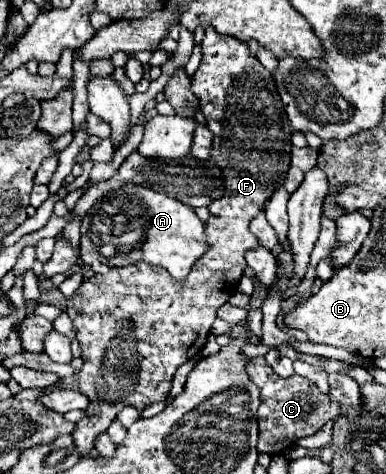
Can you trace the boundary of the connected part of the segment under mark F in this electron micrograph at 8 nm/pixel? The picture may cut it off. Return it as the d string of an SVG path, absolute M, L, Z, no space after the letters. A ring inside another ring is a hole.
M205 29L203 61L201 61L197 73L191 77L191 91L199 97L199 101L201 101L201 113L203 113L203 117L205 117L205 121L207 121L207 127L209 127L209 129L213 131L213 135L215 135L211 153L213 153L213 159L217 161L217 165L221 167L223 179L225 179L225 195L209 205L211 217L209 217L209 221L207 221L205 233L207 233L207 241L209 241L211 247L209 247L209 251L193 265L191 273L189 273L183 281L169 279L169 273L167 273L165 269L161 269L161 267L151 267L151 265L147 265L147 263L137 263L137 265L127 265L127 267L115 267L115 269L109 269L109 273L105 273L105 275L93 275L91 279L85 279L83 285L77 289L77 293L67 301L67 315L71 317L71 321L73 321L75 329L77 329L77 341L79 341L79 345L81 345L81 357L83 357L83 361L85 361L85 363L83 363L83 369L79 371L79 391L89 397L89 407L85 409L87 415L75 423L75 433L73 433L77 451L79 451L81 455L89 455L89 451L93 449L95 437L97 437L99 433L107 431L107 427L117 419L117 413L119 413L125 405L131 405L131 407L135 407L137 411L143 411L143 409L149 407L151 403L163 401L163 399L169 395L169 391L171 391L171 381L173 381L173 375L175 375L177 367L183 365L185 361L189 361L191 357L199 355L199 351L203 349L203 345L205 345L205 341L207 341L207 337L209 337L209 329L211 329L211 325L213 325L213 321L215 321L215 317L217 317L217 309L219 309L221 305L225 305L225 303L229 301L229 297L237 291L235 287L237 287L241 275L243 275L243 269L247 267L245 253L247 253L249 249L253 249L253 247L259 245L259 241L257 241L257 239L251 235L251 231L249 231L249 221L251 221L257 213L263 211L265 201L273 195L273 191L279 189L279 187L283 187L283 181L285 181L285 175L287 175L287 169L289 169L289 161L291 161L291 159L289 159L289 151L291 151L291 133L293 133L291 123L289 123L289 119L287 119L287 113L285 113L285 109L283 109L283 103L281 103L281 99L279 99L279 93L277 93L277 87L275 87L275 81L273 81L271 73L269 73L267 69L263 69L263 65L261 65L255 57L249 55L249 47L247 47L245 43L237 41L235 37L223 37L223 35L217 33L215 29Z

